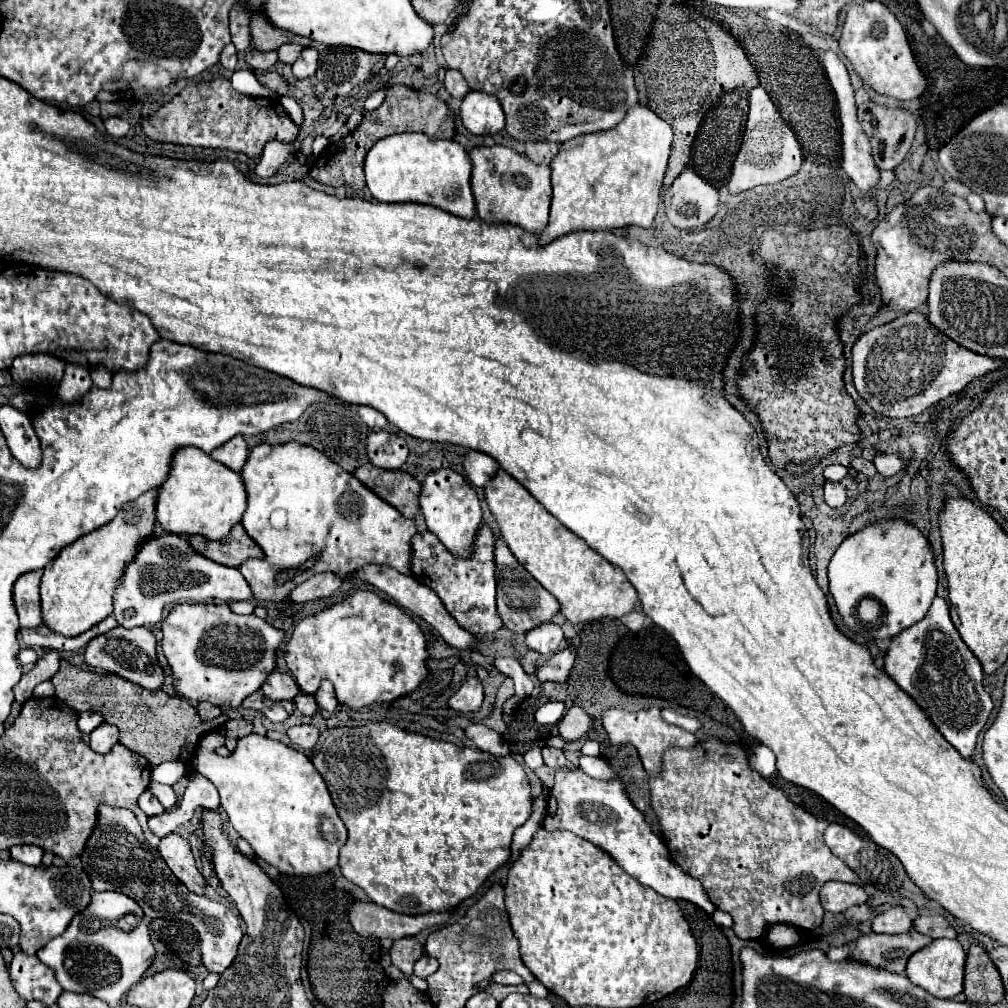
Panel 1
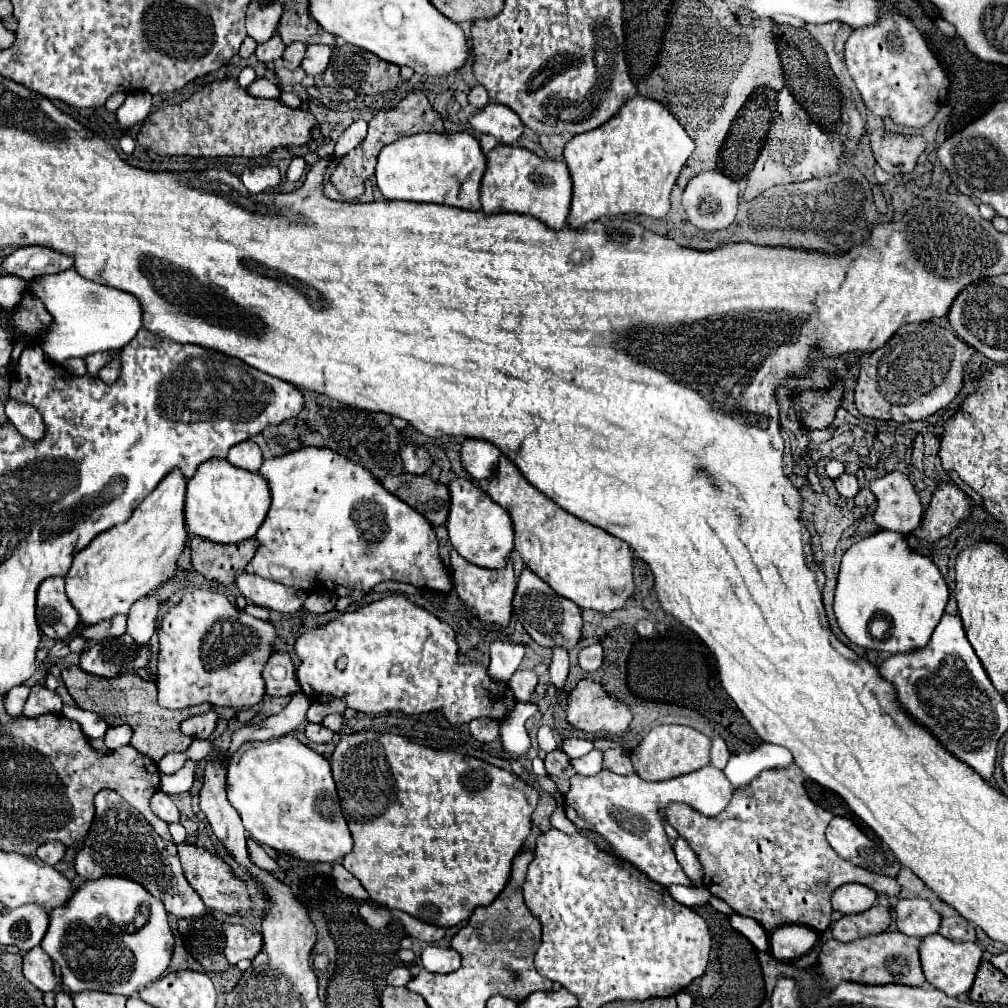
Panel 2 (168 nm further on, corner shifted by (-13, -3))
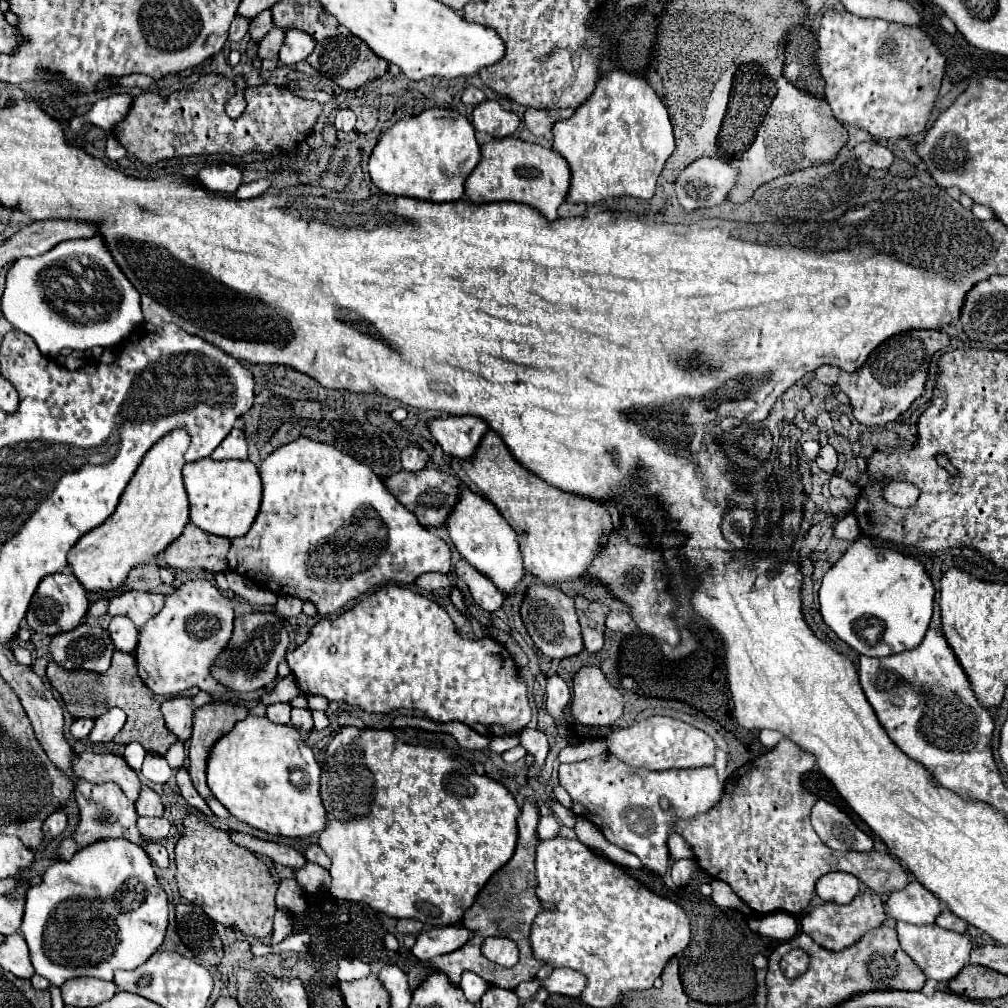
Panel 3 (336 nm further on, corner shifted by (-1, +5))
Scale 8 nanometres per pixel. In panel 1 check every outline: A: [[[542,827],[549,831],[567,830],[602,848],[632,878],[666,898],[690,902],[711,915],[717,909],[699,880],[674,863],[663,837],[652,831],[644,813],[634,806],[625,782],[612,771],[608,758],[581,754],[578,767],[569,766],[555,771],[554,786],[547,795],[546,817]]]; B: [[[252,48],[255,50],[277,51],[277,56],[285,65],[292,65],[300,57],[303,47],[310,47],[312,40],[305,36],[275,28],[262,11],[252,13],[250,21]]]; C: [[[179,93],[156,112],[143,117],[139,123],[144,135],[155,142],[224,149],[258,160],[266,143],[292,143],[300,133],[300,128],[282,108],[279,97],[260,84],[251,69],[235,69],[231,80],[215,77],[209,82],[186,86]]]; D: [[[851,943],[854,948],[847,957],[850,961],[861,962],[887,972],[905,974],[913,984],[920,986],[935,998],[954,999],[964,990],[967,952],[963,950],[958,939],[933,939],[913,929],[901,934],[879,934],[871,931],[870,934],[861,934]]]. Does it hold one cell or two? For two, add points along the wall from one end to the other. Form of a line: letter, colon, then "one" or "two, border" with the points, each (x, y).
A: two, border (576, 768), (601, 779), (612, 779), (617, 776)
B: two, border (303, 46), (295, 42), (285, 42), (276, 50)
C: two, border (231, 80), (230, 85), (241, 94), (253, 97), (275, 96)
D: two, border (933, 939), (928, 945), (916, 951), (907, 960), (905, 973)

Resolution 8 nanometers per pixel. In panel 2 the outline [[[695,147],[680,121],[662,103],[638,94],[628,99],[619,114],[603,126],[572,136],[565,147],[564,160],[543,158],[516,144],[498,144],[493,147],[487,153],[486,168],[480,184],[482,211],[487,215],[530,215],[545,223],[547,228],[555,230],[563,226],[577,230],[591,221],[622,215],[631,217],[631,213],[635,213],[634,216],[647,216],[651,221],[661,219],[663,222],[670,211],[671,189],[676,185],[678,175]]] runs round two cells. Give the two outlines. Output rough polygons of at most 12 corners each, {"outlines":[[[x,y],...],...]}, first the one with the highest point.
{"outlines":[[[638,94],[572,136],[566,226],[665,221],[696,145]],[[516,144],[487,153],[487,215],[530,215],[566,226],[564,160]]]}

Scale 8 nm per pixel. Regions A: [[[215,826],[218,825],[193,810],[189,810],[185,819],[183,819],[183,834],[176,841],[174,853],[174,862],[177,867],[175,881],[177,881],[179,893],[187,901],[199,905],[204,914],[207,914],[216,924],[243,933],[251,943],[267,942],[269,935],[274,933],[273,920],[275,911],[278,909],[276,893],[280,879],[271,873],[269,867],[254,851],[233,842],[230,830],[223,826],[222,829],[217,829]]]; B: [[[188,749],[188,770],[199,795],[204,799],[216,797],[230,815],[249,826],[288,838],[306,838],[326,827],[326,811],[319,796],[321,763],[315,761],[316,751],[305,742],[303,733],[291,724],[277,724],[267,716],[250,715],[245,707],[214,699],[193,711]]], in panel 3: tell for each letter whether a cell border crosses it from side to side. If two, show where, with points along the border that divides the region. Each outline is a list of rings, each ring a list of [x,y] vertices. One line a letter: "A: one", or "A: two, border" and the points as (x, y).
A: one
B: two, border (249, 715), (237, 720), (208, 749), (205, 780), (207, 788), (214, 796)

